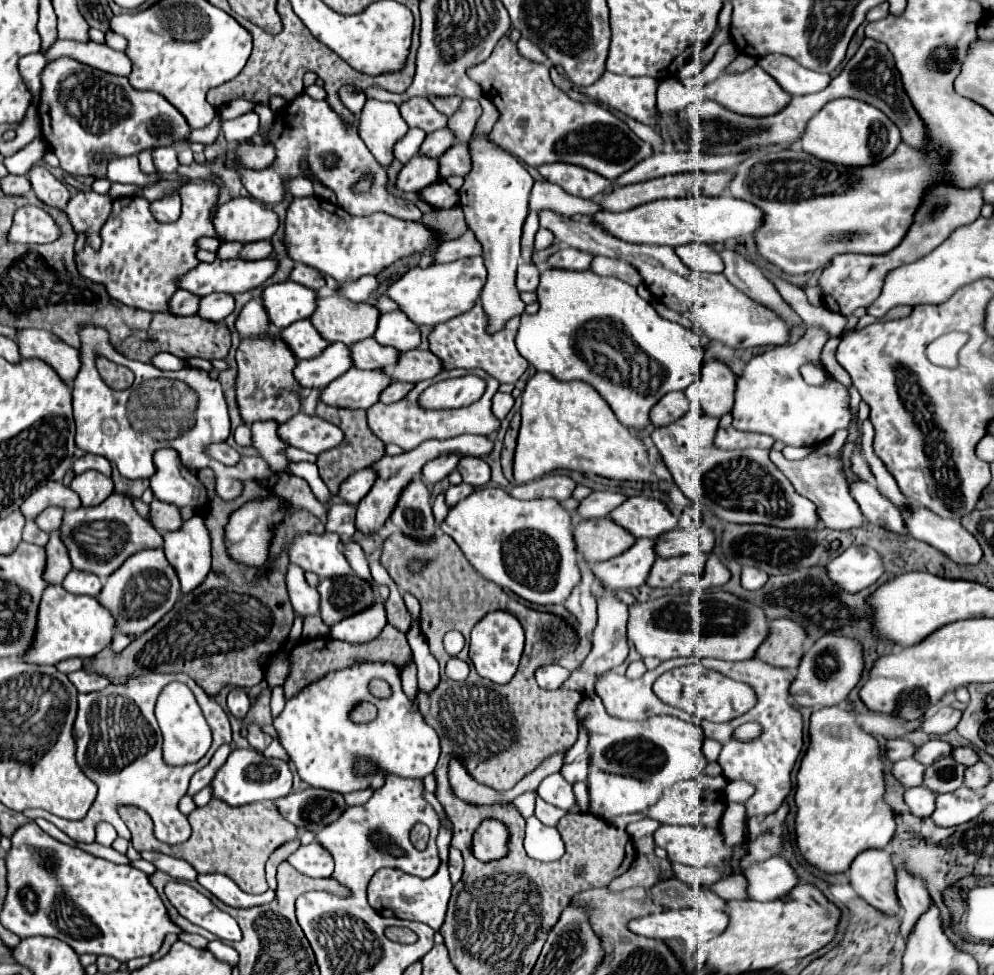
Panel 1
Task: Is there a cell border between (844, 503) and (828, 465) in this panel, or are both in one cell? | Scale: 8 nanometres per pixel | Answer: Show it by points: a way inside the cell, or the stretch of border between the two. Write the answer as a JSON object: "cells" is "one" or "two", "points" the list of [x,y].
{"cells":"one","points":[[839,484]]}

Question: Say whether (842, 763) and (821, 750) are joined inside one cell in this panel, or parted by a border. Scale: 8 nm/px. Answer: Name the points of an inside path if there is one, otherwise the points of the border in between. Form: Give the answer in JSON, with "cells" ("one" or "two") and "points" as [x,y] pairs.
{"cells":"one","points":[[834,752]]}

